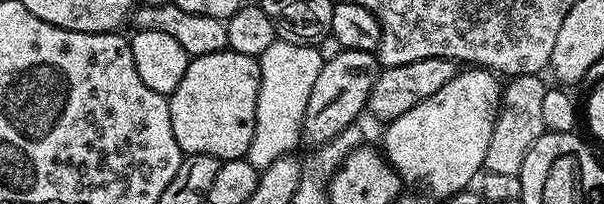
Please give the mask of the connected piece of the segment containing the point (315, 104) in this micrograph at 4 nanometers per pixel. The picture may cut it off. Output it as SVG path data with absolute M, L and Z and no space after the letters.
M341 50L332 60L321 63L311 100L307 100L305 119L301 125L304 141L316 148L331 141L345 125L351 124L367 110L369 93L379 73L377 55L371 50Z

